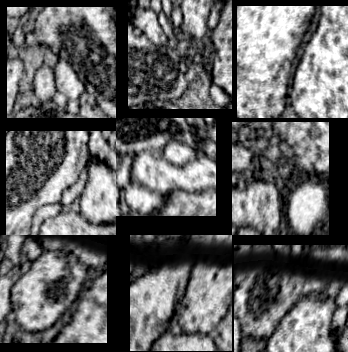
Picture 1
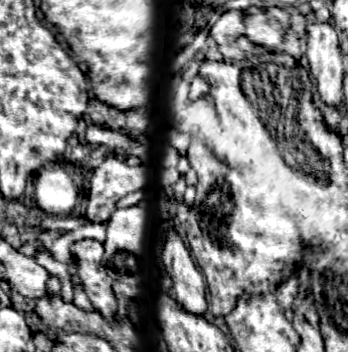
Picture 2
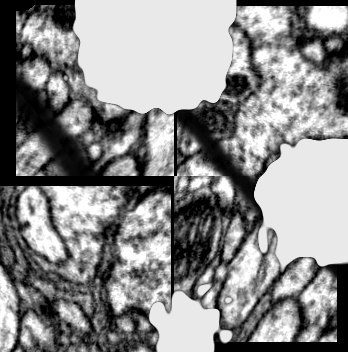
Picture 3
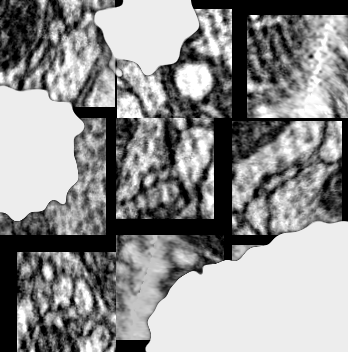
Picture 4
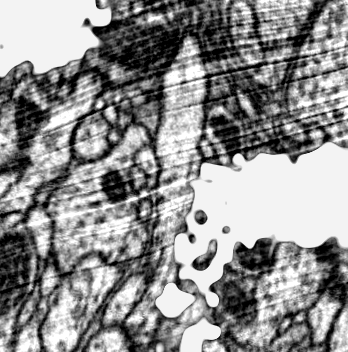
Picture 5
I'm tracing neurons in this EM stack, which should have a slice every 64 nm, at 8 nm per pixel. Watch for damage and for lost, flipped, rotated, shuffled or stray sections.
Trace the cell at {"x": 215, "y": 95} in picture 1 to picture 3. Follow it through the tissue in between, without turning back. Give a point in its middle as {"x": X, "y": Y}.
{"x": 70, "y": 313}

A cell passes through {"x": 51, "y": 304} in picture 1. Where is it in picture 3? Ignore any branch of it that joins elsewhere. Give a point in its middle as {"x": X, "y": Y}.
{"x": 247, "y": 279}

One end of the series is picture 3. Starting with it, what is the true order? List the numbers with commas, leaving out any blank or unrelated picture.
3, 5, 4, 2, 1

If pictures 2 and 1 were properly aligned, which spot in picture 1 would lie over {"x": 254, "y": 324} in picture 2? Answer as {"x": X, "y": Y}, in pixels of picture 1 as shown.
{"x": 60, "y": 272}

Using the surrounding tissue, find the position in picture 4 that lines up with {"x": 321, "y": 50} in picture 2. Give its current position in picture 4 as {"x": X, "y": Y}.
{"x": 23, "y": 305}

